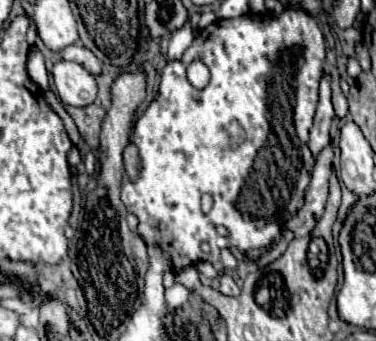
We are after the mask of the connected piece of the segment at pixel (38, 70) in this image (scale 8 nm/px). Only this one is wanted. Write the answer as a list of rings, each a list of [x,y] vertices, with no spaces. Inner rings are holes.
[[[32,47],[32,49],[34,49],[34,53],[30,53],[30,57],[28,57],[28,75],[38,87],[46,89],[48,87],[48,73],[44,67],[42,53],[36,47]]]

